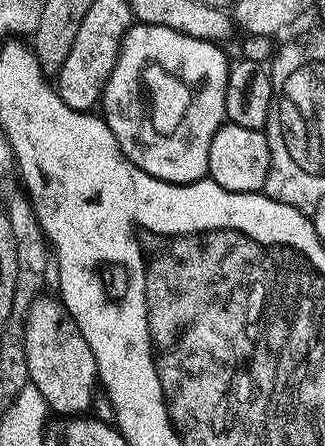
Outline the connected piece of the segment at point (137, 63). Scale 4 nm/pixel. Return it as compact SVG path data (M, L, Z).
M134 24L120 50L120 59L104 89L102 117L118 140L122 152L142 172L163 182L201 181L207 175L210 140L225 125L226 84L230 58L215 42L186 36L174 28Z

